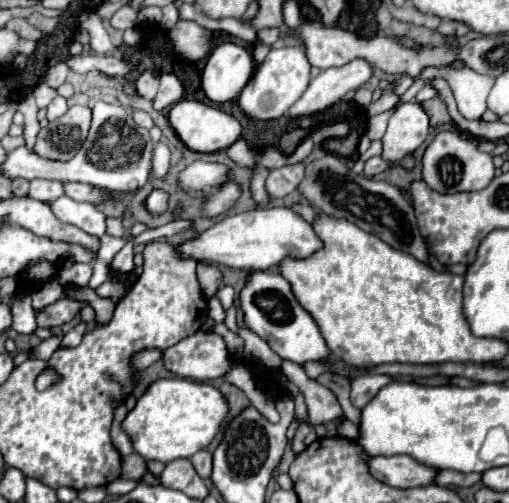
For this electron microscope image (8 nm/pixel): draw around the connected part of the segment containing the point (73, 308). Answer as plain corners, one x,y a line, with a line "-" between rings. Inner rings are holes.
64,297
64,299
56,301
54,305
44,307
38,313
38,327
48,327
50,329
50,327
58,327
58,325
64,325
64,323
70,323
74,319
74,315
78,315
84,307
86,307
84,301

